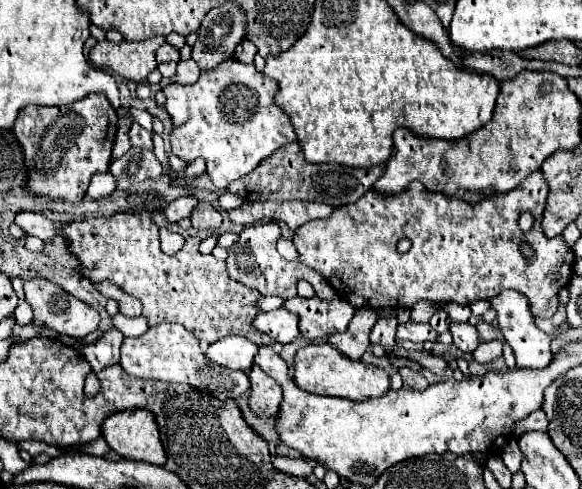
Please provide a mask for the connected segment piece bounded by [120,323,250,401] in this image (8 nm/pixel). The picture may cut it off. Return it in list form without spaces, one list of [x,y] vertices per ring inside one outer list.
[[[162,323],[158,327],[148,329],[142,337],[126,337],[122,343],[120,365],[132,377],[170,381],[170,383],[186,383],[196,389],[208,391],[222,401],[238,399],[250,387],[246,373],[222,369],[220,365],[210,365],[206,361],[206,355],[201,350],[197,338],[178,323]]]

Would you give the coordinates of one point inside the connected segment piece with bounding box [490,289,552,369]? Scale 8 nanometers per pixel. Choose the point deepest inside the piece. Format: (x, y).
(531, 347)

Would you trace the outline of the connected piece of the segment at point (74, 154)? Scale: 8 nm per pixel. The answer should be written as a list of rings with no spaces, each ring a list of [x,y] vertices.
[[[92,93],[90,97],[60,107],[22,109],[12,131],[18,143],[22,143],[26,167],[30,169],[28,191],[48,199],[82,201],[90,177],[108,171],[116,129],[118,115],[104,93]]]

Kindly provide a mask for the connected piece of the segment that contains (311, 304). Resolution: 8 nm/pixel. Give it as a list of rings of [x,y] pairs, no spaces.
[[[292,297],[292,299],[286,299],[282,307],[300,317],[298,329],[306,339],[344,333],[354,315],[354,309],[348,305],[348,301],[342,301],[340,297],[332,301],[322,301],[318,297],[312,297],[312,299]]]

